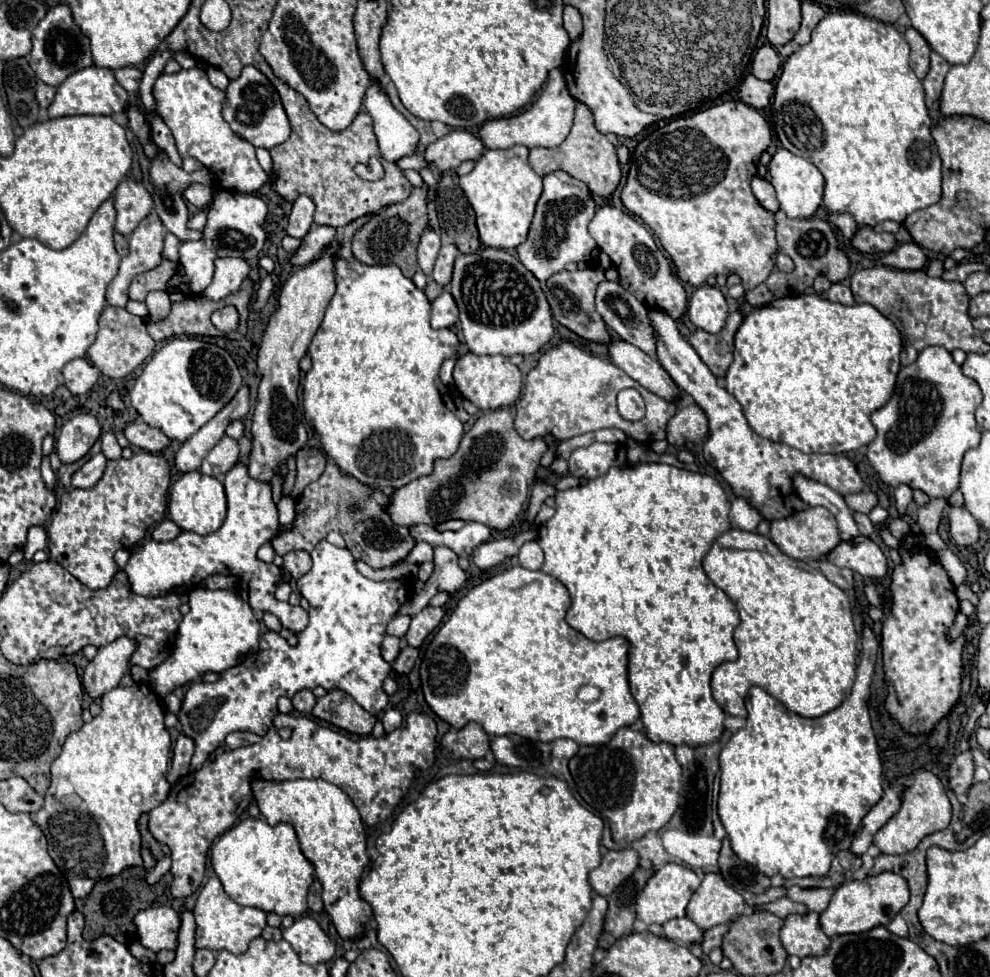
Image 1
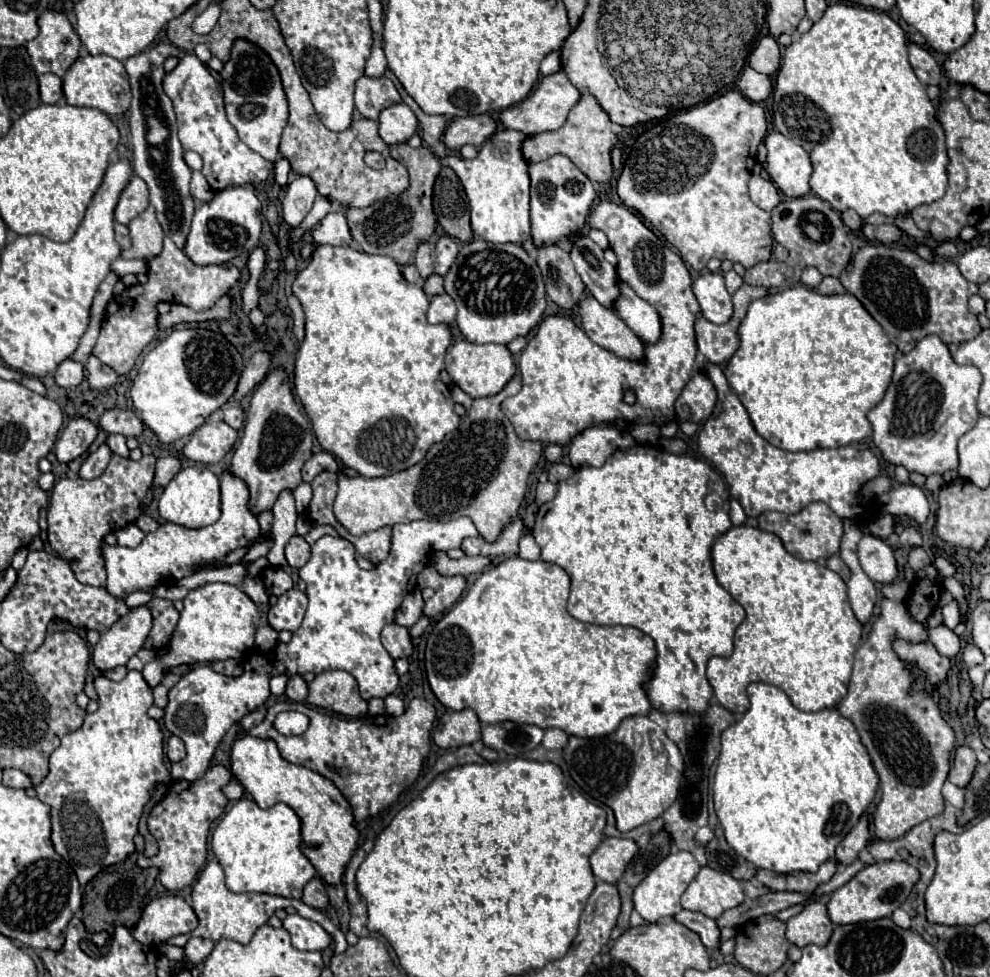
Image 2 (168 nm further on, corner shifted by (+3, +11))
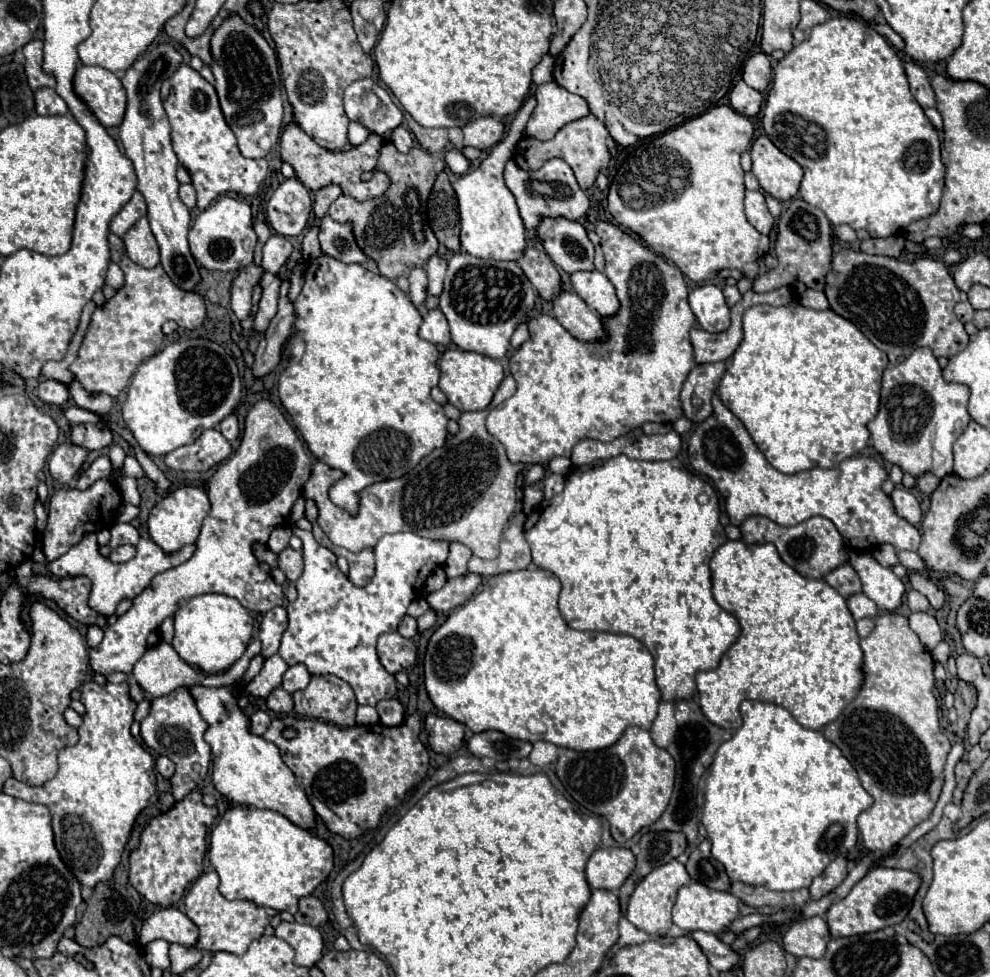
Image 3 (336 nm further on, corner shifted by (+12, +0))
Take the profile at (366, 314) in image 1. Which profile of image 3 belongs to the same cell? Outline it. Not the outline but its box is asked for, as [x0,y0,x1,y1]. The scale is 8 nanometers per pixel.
[279,254,447,514]

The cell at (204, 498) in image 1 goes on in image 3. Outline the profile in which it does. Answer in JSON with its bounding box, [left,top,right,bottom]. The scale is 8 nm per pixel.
[147,486,209,552]

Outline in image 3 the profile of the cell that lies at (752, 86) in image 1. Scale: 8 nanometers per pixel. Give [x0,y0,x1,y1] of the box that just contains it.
[729,80,763,116]

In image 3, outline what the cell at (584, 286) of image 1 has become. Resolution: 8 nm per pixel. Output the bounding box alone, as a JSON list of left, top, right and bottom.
[521,246,563,302]

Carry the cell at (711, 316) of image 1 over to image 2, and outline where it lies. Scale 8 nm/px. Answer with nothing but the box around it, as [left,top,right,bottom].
[694,271,732,323]

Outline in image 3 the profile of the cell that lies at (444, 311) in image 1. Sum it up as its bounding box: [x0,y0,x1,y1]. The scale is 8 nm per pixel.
[419,308,449,344]

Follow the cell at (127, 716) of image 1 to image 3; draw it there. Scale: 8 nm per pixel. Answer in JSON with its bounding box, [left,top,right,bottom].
[3,680,157,888]

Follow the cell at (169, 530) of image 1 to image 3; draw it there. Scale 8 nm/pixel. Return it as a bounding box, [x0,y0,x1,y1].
[101,522,139,556]

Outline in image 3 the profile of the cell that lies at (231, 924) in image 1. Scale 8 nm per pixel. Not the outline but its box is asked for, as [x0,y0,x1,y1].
[185,870,277,954]

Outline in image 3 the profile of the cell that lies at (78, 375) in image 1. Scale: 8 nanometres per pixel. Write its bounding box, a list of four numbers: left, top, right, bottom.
[37,380,69,404]

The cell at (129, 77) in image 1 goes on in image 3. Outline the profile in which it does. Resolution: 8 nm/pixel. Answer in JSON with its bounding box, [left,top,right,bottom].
[119,44,199,290]

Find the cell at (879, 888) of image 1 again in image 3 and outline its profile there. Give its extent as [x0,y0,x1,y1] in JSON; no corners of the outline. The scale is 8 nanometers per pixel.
[825,868,921,938]

